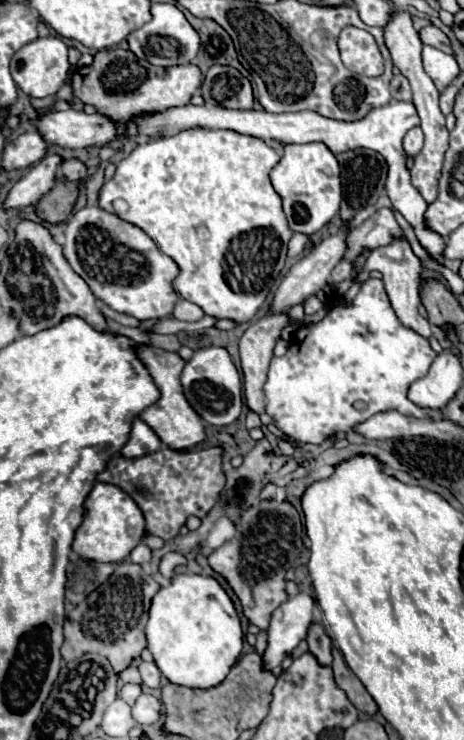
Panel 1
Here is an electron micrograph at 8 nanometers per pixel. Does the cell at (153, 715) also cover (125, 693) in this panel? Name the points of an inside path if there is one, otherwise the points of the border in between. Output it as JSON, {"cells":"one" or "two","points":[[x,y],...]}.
{"cells":"two","points":[[131,706],[134,706],[134,703],[138,700],[138,697],[140,697],[140,695],[142,695],[142,693],[145,690]]}

